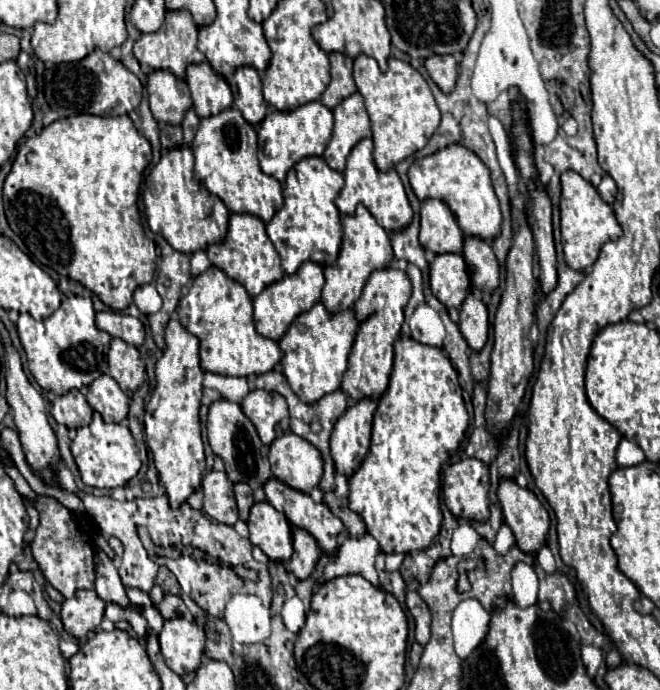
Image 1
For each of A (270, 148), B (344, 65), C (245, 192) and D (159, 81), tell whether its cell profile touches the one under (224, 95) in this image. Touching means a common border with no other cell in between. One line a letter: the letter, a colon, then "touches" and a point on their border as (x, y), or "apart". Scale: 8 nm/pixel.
A: apart
B: apart
C: touches (215, 112)
D: touches (189, 92)

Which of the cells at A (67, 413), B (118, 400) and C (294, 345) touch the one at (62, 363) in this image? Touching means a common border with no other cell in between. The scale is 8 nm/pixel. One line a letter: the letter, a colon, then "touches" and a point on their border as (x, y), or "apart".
A: touches (71, 389)
B: touches (95, 379)
C: apart

